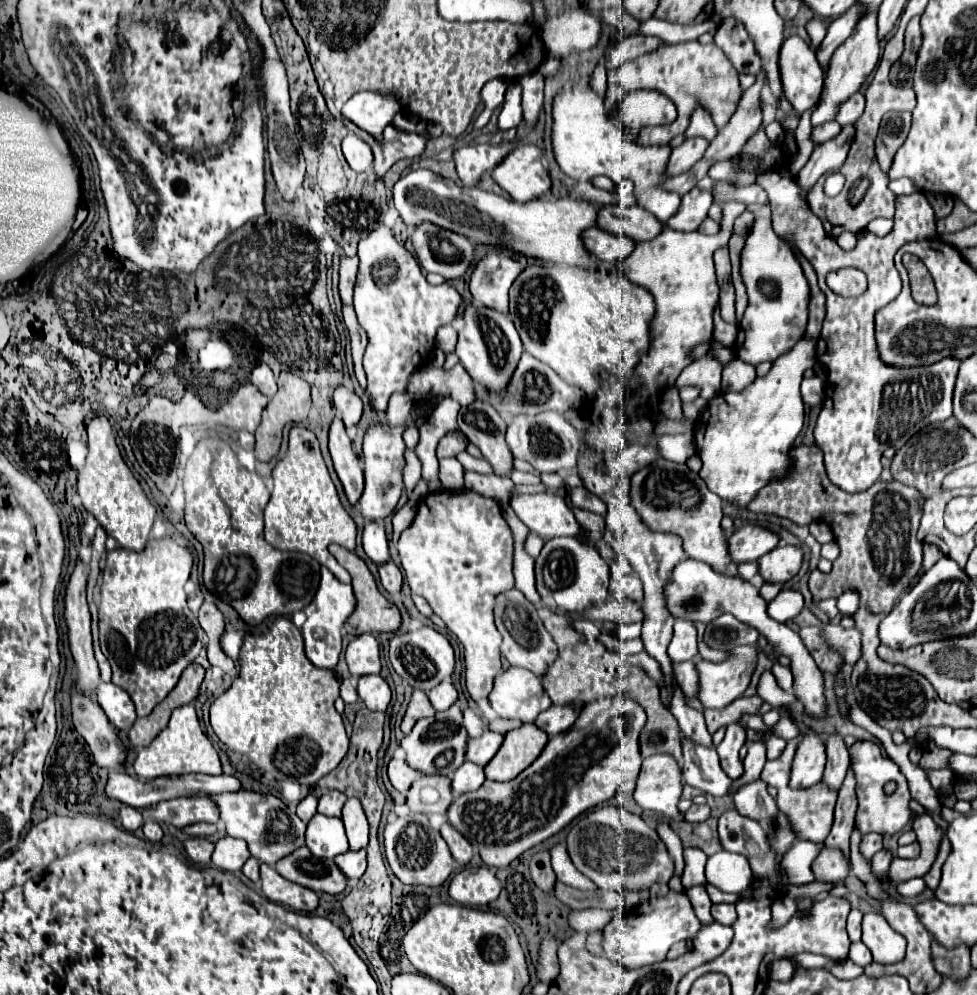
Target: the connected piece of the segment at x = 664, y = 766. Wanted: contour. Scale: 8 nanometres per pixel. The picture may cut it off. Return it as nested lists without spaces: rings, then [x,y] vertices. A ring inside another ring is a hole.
[[[649,756],[643,760],[641,776],[635,788],[635,802],[643,810],[659,812],[663,816],[679,820],[679,798],[683,782],[681,768],[673,756]]]

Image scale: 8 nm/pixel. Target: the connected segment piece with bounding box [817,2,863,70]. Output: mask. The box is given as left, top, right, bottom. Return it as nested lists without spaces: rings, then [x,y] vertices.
[[[857,2],[853,8],[849,8],[845,14],[841,14],[837,20],[831,22],[829,32],[821,44],[821,48],[817,50],[817,58],[823,64],[823,68],[827,70],[827,62],[831,60],[833,52],[837,46],[841,46],[853,32],[853,28],[857,26],[857,22],[863,18],[863,6]]]

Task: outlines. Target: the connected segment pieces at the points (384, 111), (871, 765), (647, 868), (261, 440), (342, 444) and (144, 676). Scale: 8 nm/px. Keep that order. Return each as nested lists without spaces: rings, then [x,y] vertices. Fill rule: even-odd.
[[[359,92],[345,102],[341,114],[381,142],[383,128],[391,124],[399,108],[401,106],[397,104],[397,100],[393,100],[393,96],[377,96],[377,92]]]
[[[857,742],[855,746],[849,748],[851,752],[851,760],[853,760],[853,770],[857,776],[857,798],[859,798],[859,808],[857,808],[857,828],[861,828],[861,834],[869,834],[869,832],[877,832],[877,834],[897,834],[901,832],[901,828],[909,822],[911,810],[909,810],[909,788],[907,788],[907,780],[901,774],[899,766],[889,760],[883,758],[881,748],[877,744],[871,742]],[[887,782],[895,782],[897,790],[893,794],[885,794],[883,786]]]
[[[605,806],[579,816],[567,836],[567,852],[575,868],[583,876],[593,880],[599,888],[619,892],[651,886],[653,882],[667,882],[673,874],[673,860],[669,858],[667,848],[657,836],[657,832],[643,822],[637,824],[635,816],[619,812],[623,810]]]
[[[281,372],[279,374],[279,390],[277,394],[271,398],[271,402],[267,404],[267,408],[263,410],[263,420],[259,424],[259,428],[255,430],[255,458],[259,462],[269,462],[281,448],[281,440],[283,440],[283,426],[287,422],[301,422],[307,418],[311,410],[311,394],[309,394],[309,384],[291,374],[291,372]]]
[[[339,416],[333,420],[329,428],[329,452],[349,502],[357,504],[363,492],[363,468]]]
[[[169,538],[149,540],[143,552],[125,548],[107,552],[99,604],[99,644],[113,670],[111,682],[131,696],[137,716],[149,716],[151,710],[175,688],[181,672],[201,652],[203,630],[197,622],[197,616],[187,608],[187,596],[183,590],[185,582],[189,580],[191,566],[191,552]]]

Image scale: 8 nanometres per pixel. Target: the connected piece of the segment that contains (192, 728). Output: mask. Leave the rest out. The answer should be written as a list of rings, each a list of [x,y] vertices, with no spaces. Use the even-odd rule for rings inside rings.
[[[193,704],[179,706],[173,710],[169,726],[145,748],[135,758],[133,764],[135,772],[139,778],[153,780],[159,776],[177,776],[177,774],[189,774],[189,772],[199,772],[199,774],[221,774],[221,762],[219,754],[209,742],[209,738],[203,734],[201,724],[197,720],[197,712]]]

